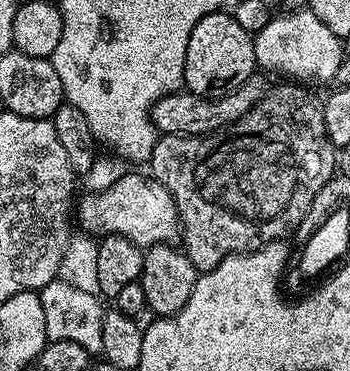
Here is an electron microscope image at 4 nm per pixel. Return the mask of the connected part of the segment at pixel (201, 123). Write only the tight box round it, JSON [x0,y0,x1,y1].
[149,72,268,135]

